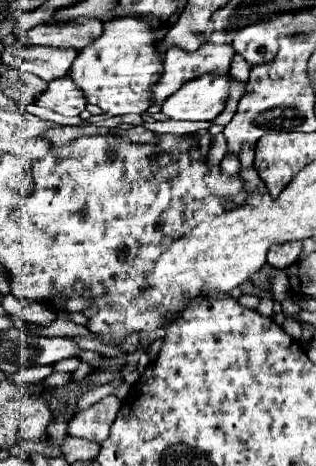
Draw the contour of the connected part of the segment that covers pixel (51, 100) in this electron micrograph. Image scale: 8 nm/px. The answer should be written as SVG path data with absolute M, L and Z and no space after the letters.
M70 77L52 81L48 85L48 91L44 91L44 95L40 95L36 105L48 107L54 113L60 113L64 117L78 117L86 109L84 95L80 95L80 91L76 91L76 85L72 83Z

